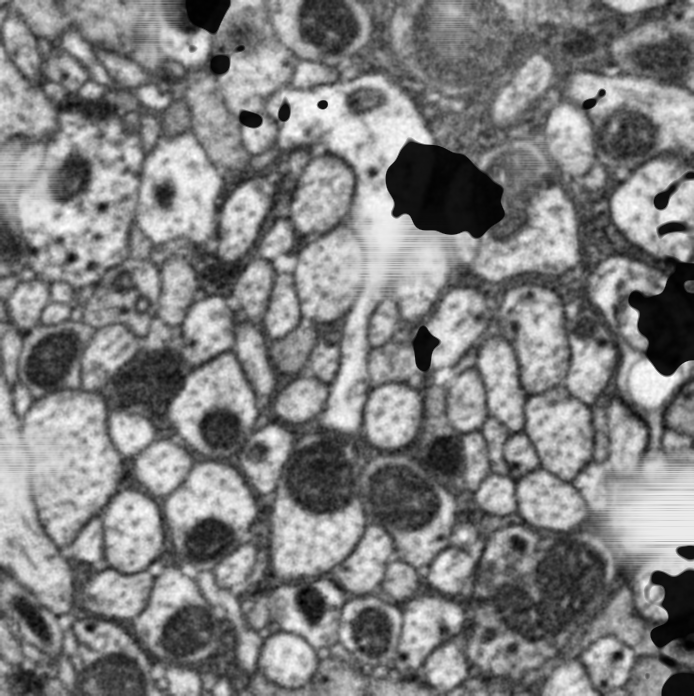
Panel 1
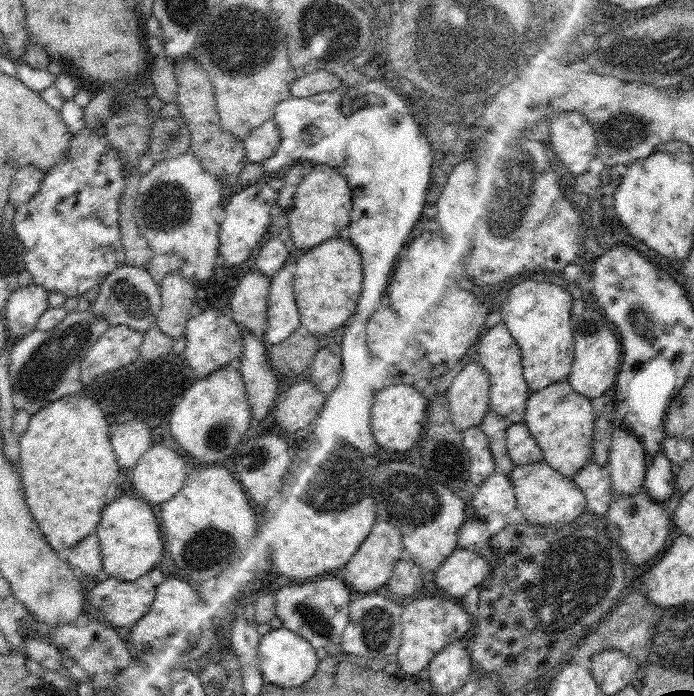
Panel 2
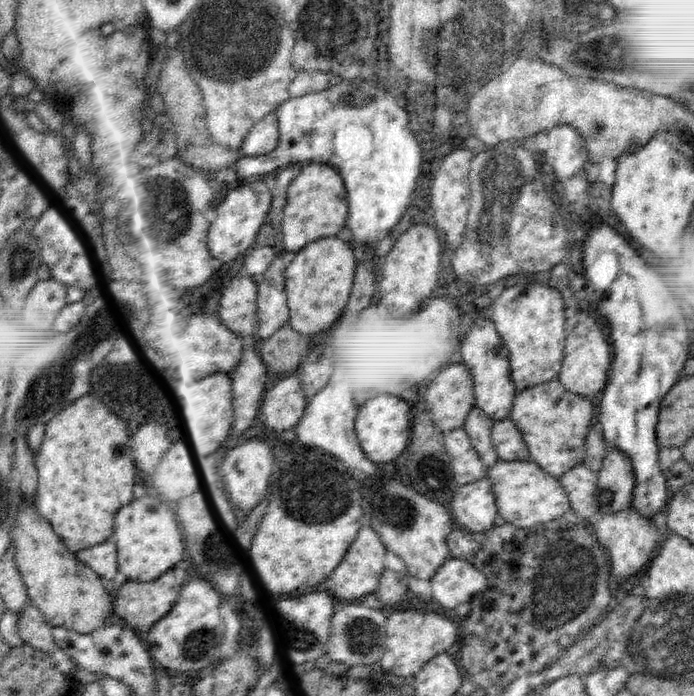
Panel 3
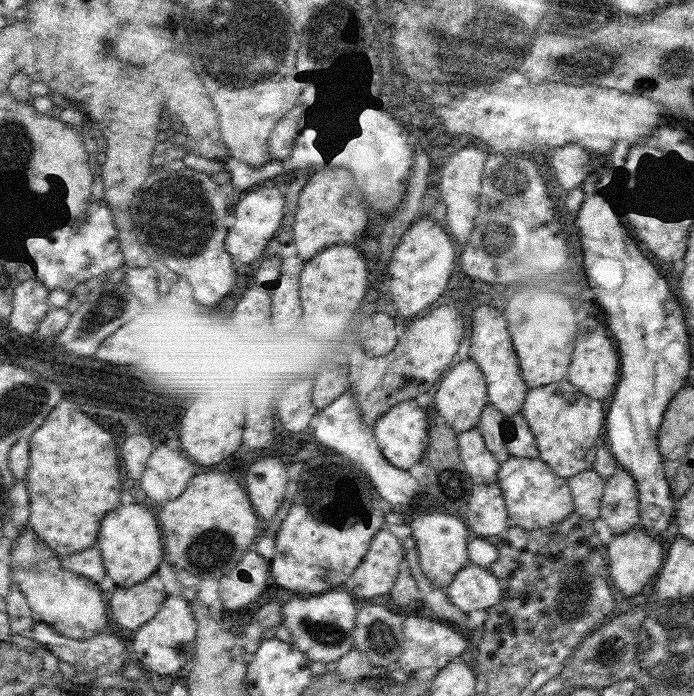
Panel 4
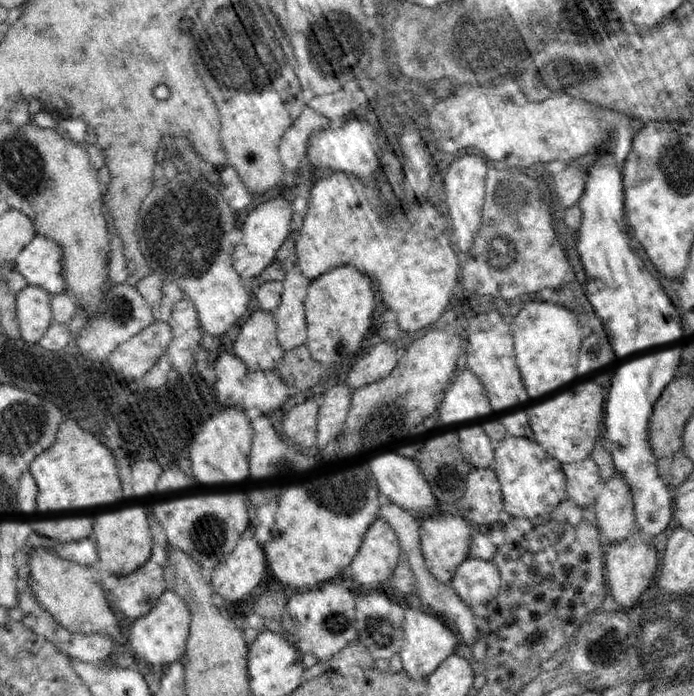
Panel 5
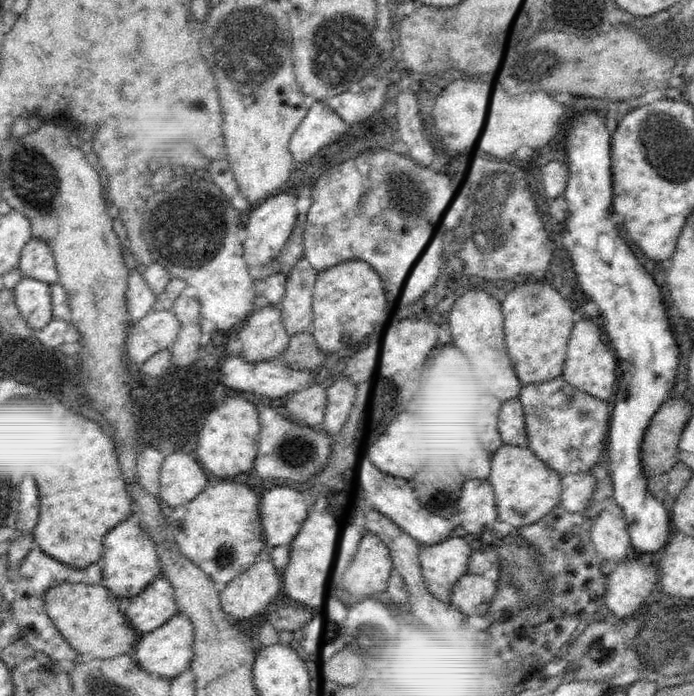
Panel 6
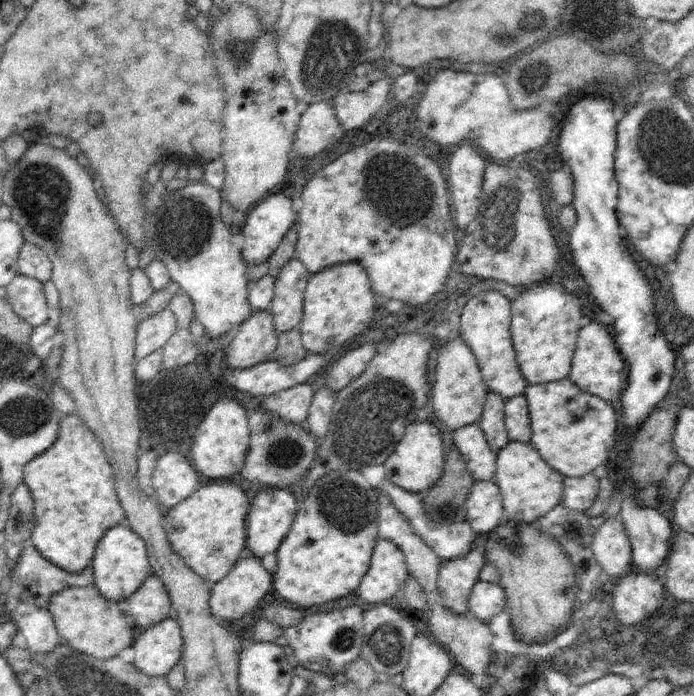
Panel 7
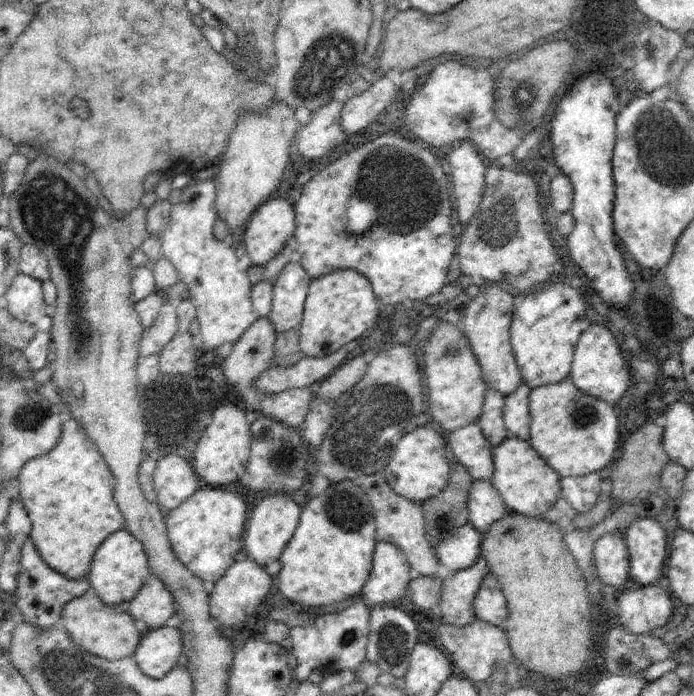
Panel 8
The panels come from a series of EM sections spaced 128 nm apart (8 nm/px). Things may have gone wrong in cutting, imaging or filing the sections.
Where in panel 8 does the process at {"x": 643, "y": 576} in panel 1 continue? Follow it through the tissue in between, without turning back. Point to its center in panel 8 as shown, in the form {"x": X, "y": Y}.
{"x": 689, "y": 571}

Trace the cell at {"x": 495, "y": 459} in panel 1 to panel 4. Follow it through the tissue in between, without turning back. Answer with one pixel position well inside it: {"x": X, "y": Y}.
{"x": 491, "y": 424}

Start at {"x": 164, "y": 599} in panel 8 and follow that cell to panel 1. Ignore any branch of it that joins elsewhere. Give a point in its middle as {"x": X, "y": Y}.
{"x": 111, "y": 595}

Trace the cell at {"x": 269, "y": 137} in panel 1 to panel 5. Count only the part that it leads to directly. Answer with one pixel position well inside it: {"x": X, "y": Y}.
{"x": 294, "y": 147}

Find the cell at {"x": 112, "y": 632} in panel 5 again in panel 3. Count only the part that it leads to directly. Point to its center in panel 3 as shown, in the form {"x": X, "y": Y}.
{"x": 71, "y": 596}

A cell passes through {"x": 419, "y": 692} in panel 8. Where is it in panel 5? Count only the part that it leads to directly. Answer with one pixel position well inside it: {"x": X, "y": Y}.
{"x": 426, "y": 644}

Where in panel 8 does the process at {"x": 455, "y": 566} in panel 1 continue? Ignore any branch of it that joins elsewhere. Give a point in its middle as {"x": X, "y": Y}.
{"x": 491, "y": 605}

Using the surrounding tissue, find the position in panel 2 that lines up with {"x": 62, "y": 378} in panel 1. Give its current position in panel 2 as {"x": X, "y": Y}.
{"x": 60, "y": 382}

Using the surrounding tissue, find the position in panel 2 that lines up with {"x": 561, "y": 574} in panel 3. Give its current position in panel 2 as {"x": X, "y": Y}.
{"x": 573, "y": 572}

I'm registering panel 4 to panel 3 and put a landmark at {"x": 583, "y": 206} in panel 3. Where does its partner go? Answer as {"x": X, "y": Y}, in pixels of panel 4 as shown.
{"x": 589, "y": 211}

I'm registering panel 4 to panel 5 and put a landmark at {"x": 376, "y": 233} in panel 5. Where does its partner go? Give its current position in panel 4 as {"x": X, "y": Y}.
{"x": 373, "y": 220}

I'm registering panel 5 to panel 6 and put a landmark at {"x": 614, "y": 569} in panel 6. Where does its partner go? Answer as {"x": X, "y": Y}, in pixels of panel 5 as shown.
{"x": 616, "y": 563}

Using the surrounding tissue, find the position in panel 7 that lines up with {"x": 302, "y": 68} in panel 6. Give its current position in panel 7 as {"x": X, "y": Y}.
{"x": 295, "y": 66}

